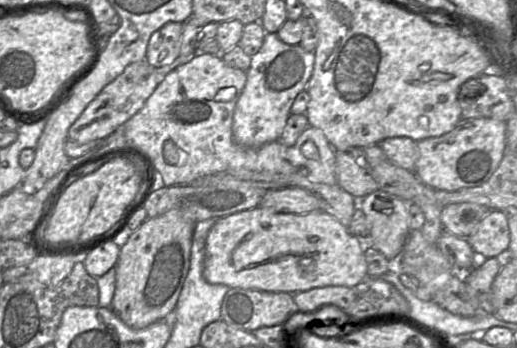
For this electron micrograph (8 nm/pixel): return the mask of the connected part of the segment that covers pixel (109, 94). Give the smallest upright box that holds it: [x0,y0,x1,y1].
[68,59,163,144]

